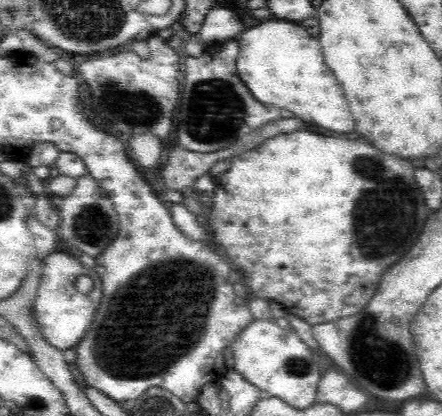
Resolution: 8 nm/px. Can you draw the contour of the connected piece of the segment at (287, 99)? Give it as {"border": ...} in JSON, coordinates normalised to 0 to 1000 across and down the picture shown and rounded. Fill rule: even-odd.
{"border":[[[602,48],[552,70],[529,94],[543,113],[534,147],[538,183],[579,240],[647,260],[665,279],[756,317],[808,317],[769,195],[735,151],[722,89],[706,89],[679,53]]]}

